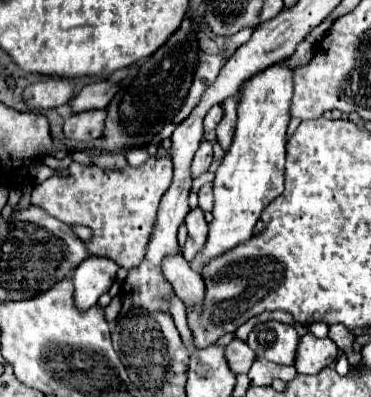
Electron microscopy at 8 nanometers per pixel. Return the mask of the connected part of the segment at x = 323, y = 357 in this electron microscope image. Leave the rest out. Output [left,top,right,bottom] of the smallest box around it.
[296,333,338,375]

